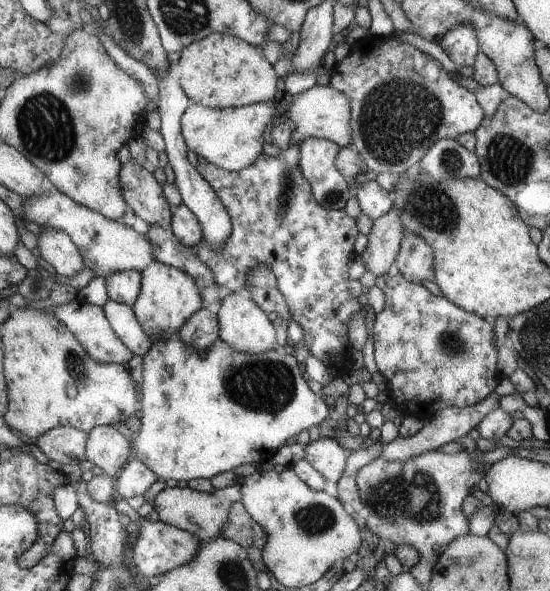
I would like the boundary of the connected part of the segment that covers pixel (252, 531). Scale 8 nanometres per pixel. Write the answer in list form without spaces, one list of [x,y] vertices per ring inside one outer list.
[[[240,502],[232,503],[227,515],[227,521],[220,531],[221,537],[240,543],[241,547],[248,550],[248,555],[256,566],[257,571],[265,571],[269,574],[269,570],[264,566],[264,545],[267,542],[267,536],[264,527],[258,524],[244,504]]]

